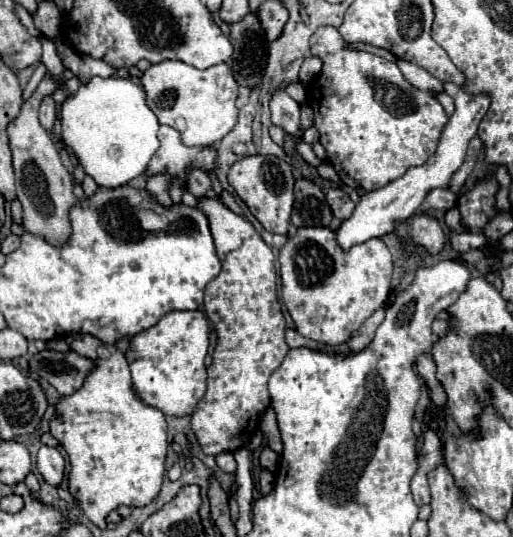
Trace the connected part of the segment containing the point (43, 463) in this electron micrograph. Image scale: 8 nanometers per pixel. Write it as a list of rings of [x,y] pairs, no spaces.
[[[41,446],[37,454],[37,472],[45,478],[49,486],[59,486],[65,474],[65,460],[63,456],[49,446]]]

